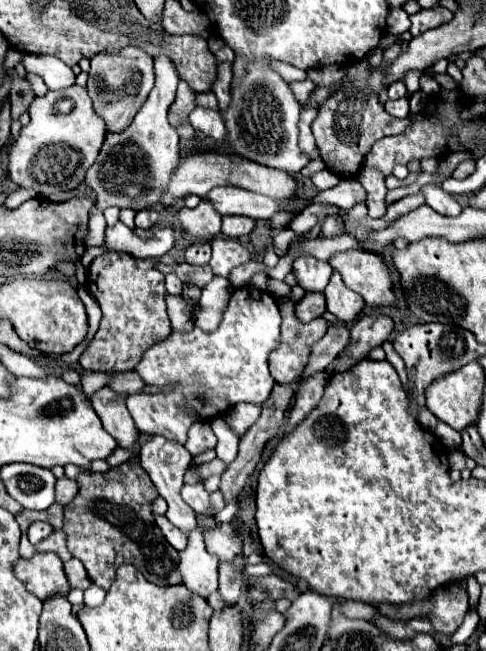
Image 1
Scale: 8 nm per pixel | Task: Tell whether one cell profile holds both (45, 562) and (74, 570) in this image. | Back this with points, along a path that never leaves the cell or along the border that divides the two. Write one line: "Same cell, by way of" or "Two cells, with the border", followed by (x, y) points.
Two cells, with the border (64, 562), (63, 569), (65, 570), (65, 575), (69, 580), (70, 588)

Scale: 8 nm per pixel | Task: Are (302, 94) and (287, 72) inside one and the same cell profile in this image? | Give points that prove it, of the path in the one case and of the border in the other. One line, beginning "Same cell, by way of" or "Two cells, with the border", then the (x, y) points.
Two cells, with the border (290, 84), (293, 84), (294, 82), (305, 81), (306, 78)

